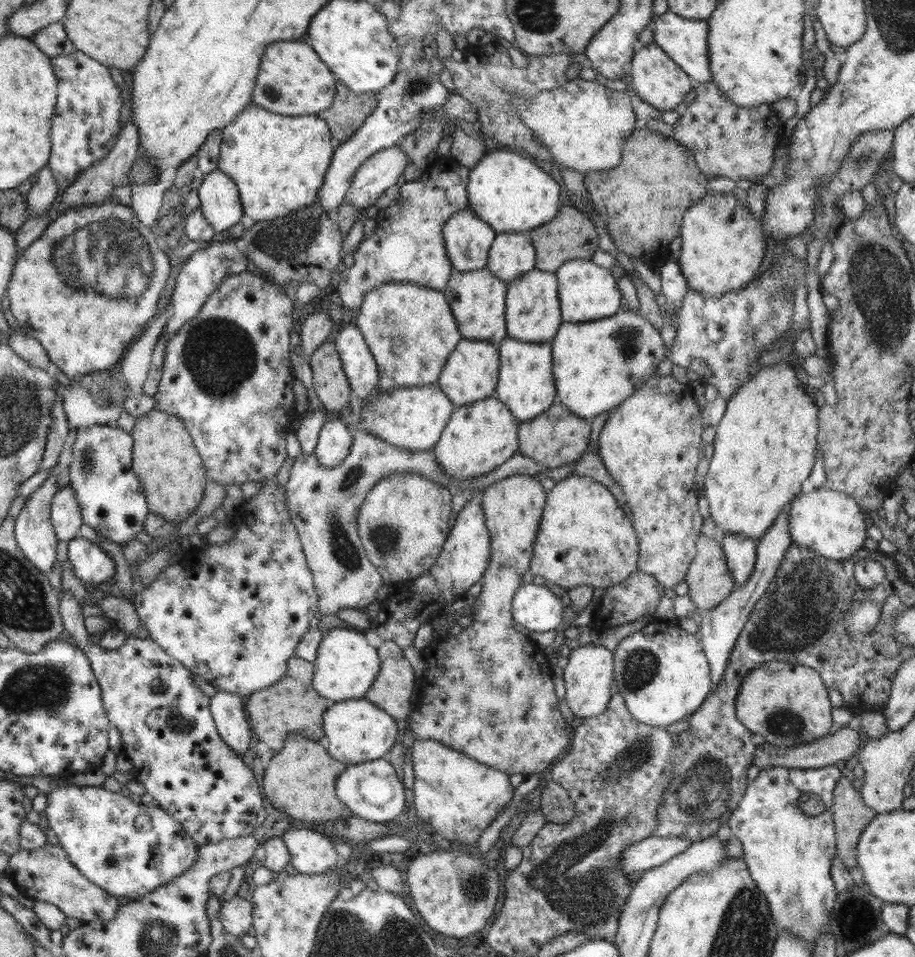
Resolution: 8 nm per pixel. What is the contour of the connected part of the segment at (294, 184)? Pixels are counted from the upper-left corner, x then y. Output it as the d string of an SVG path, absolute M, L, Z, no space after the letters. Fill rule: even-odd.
M250 104L238 114L234 124L223 128L217 168L236 182L244 215L255 223L268 221L283 218L296 209L315 202L314 198L324 182L324 174L330 166L335 147L329 126L322 118L312 115L284 117Z

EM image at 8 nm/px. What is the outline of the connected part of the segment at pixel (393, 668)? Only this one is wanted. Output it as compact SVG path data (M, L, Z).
M384 641L377 649L380 670L367 690L365 700L384 710L395 720L408 719L415 679L413 670L400 648L392 641Z

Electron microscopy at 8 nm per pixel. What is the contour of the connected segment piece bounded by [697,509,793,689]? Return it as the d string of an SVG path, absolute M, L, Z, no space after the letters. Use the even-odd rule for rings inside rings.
M785 509L778 515L778 518L772 522L772 526L756 541L756 563L752 576L748 578L744 586L735 586L733 592L721 604L714 609L702 613L702 622L700 622L698 640L705 652L707 661L709 662L711 683L714 689L723 680L723 676L728 664L728 657L731 648L736 645L736 640L740 636L742 628L744 628L750 612L756 602L762 598L769 590L774 582L777 571L781 567L784 555L790 545L793 543L789 527L789 512Z

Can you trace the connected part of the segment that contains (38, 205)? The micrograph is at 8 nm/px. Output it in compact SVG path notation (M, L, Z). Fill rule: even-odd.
M48 164L37 172L38 180L32 184L26 193L28 205L28 220L42 216L50 210L51 204L58 196L58 185L52 176Z

